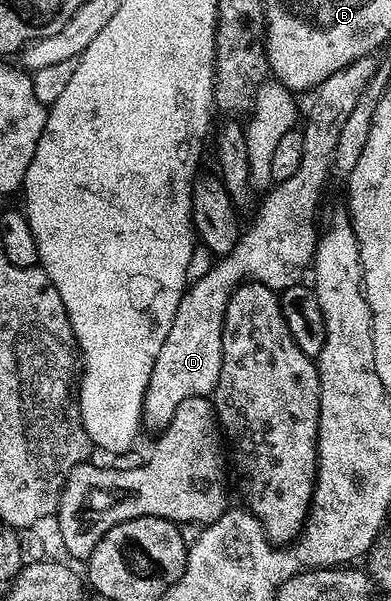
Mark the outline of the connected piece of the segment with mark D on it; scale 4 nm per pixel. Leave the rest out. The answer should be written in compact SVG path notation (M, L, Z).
M374 56L362 57L349 67L329 75L314 90L315 102L307 113L307 122L302 122L303 150L301 151L301 163L294 175L289 179L272 184L267 194L262 194L257 208L254 210L255 218L251 226L244 228L237 239L237 247L227 257L218 258L212 264L201 279L191 281L183 291L183 298L177 307L177 315L173 315L173 327L169 327L169 335L165 335L165 343L161 343L161 351L153 363L153 375L149 375L149 387L145 391L143 400L142 424L147 425L154 431L166 429L173 419L180 403L185 399L194 397L207 397L214 394L219 376L221 375L221 359L223 358L223 328L225 327L225 315L229 307L229 299L235 288L245 281L259 281L262 285L268 285L270 289L282 291L300 284L304 280L303 272L312 268L315 259L315 245L319 242L320 226L315 226L315 216L319 213L319 200L323 197L323 187L331 177L331 164L333 163L333 151L337 147L337 139L341 139L341 127L345 119L353 111L357 99L361 99L361 91L365 91L367 81L373 79L375 66Z

